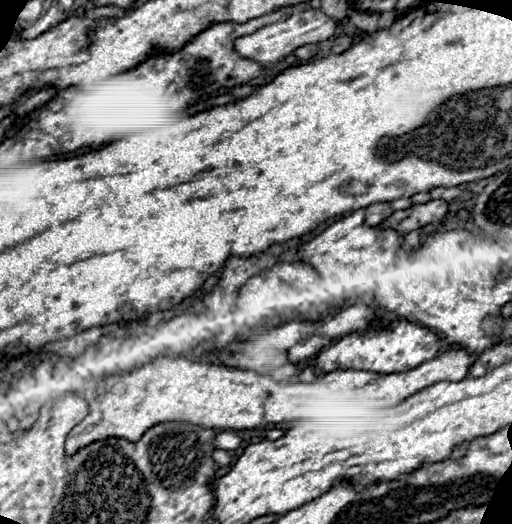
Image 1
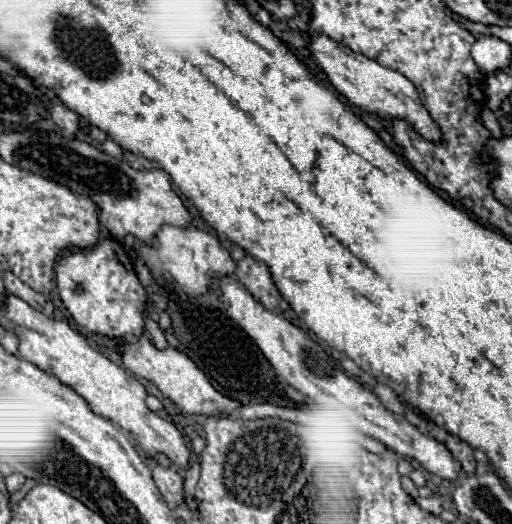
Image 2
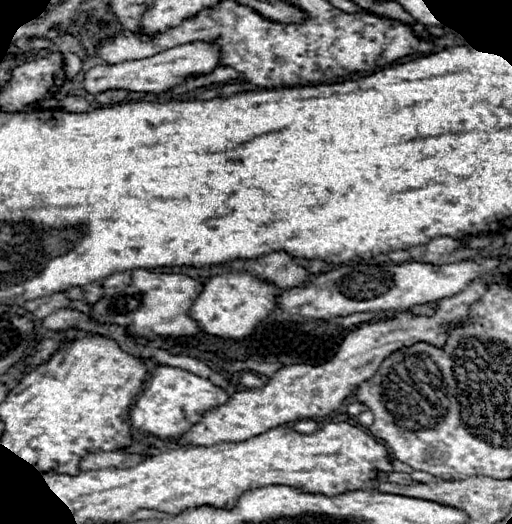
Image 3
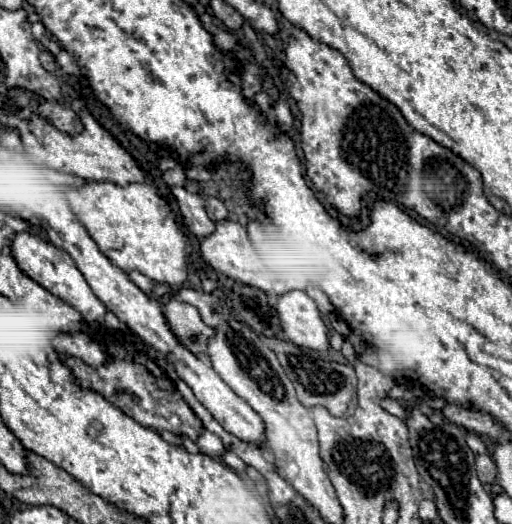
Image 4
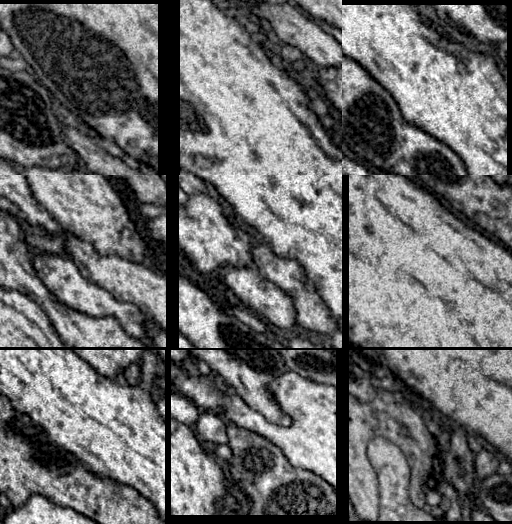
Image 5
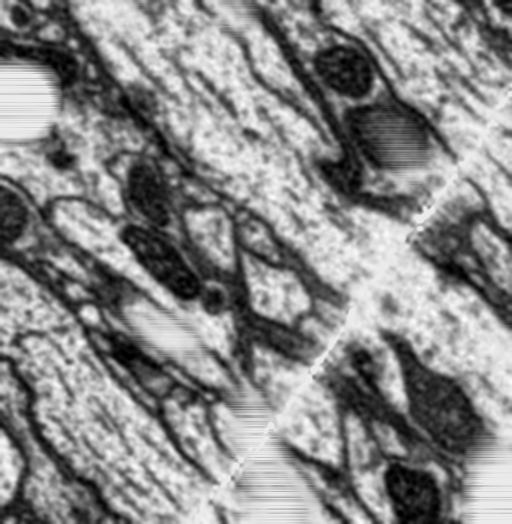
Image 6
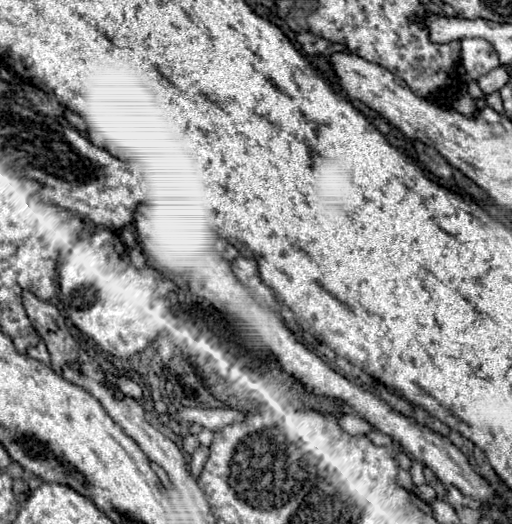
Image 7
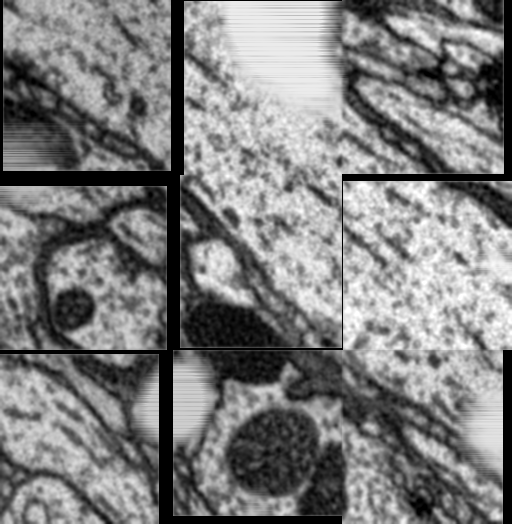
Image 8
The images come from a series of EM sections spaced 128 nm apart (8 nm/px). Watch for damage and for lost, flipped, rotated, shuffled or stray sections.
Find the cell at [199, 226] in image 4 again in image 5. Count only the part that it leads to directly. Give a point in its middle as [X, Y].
[149, 187]

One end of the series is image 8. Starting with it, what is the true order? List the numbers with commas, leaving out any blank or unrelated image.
8, 7, 2, 3, 1, 5, 6, 4

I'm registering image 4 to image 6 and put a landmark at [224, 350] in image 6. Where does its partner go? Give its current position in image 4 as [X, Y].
[163, 299]

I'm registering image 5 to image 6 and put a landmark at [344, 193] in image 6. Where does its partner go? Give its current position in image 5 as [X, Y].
[326, 175]

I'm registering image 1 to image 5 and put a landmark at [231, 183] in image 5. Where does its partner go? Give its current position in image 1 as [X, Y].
[318, 200]

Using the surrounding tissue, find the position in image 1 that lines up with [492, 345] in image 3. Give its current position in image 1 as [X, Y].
[84, 452]

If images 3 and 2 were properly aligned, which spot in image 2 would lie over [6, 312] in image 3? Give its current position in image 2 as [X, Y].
[56, 104]

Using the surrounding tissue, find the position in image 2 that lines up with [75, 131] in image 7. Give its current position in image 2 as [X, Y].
[79, 135]

